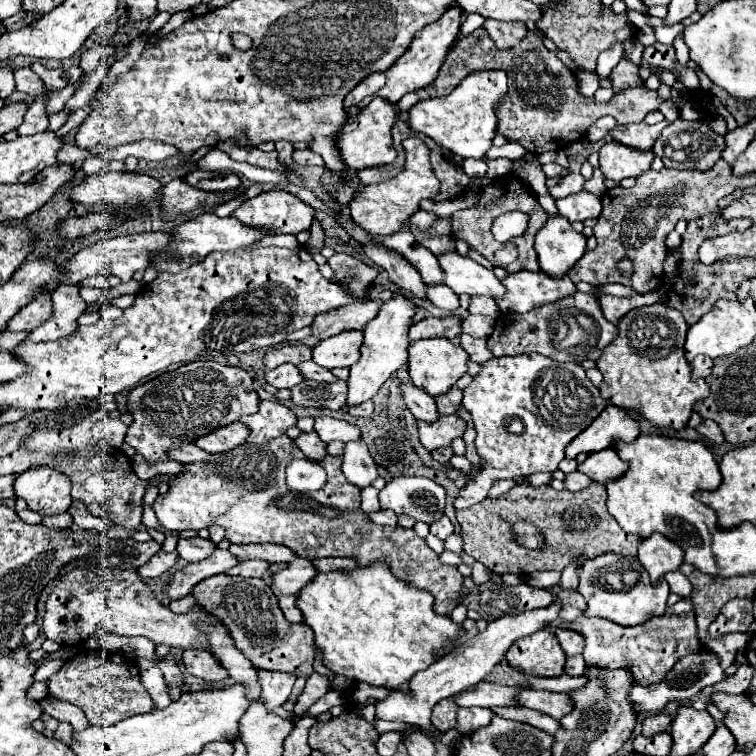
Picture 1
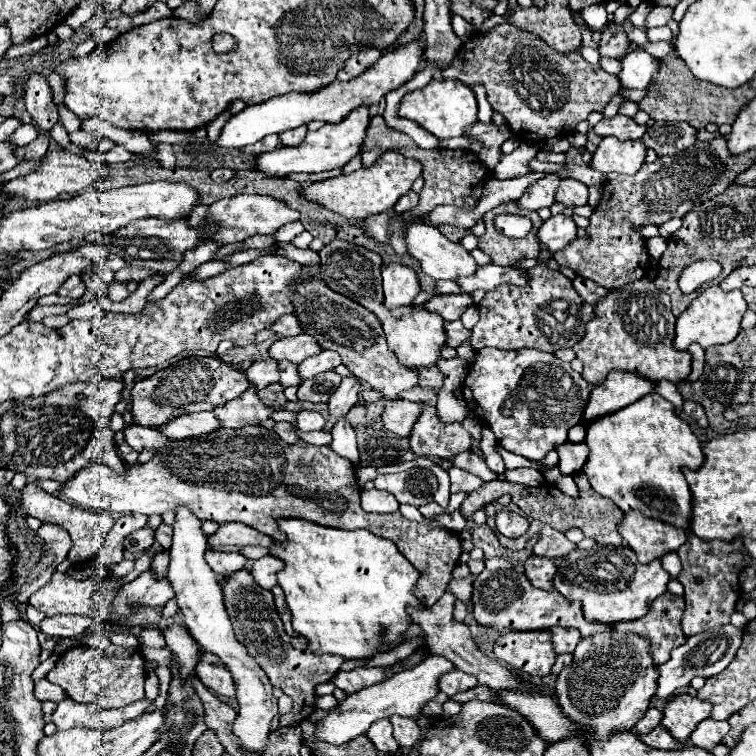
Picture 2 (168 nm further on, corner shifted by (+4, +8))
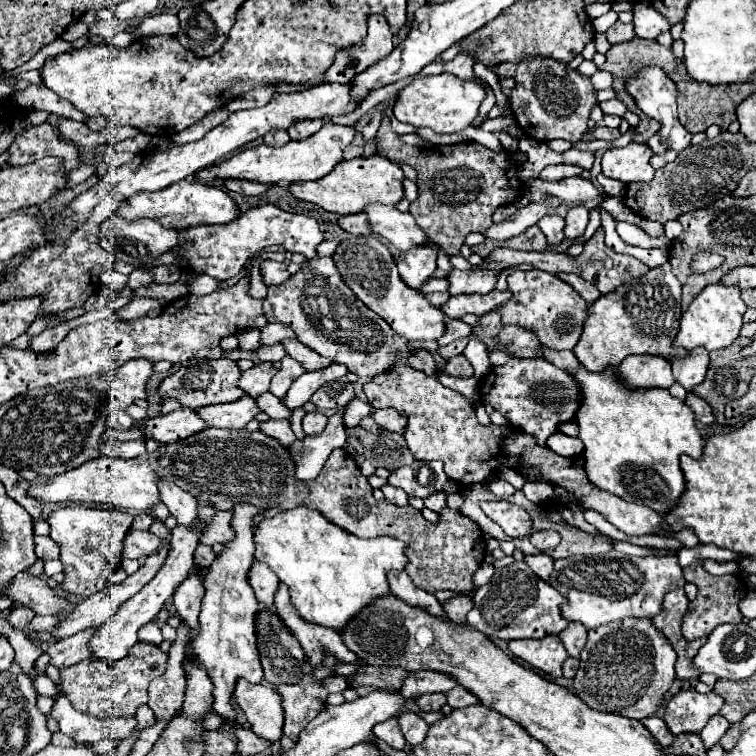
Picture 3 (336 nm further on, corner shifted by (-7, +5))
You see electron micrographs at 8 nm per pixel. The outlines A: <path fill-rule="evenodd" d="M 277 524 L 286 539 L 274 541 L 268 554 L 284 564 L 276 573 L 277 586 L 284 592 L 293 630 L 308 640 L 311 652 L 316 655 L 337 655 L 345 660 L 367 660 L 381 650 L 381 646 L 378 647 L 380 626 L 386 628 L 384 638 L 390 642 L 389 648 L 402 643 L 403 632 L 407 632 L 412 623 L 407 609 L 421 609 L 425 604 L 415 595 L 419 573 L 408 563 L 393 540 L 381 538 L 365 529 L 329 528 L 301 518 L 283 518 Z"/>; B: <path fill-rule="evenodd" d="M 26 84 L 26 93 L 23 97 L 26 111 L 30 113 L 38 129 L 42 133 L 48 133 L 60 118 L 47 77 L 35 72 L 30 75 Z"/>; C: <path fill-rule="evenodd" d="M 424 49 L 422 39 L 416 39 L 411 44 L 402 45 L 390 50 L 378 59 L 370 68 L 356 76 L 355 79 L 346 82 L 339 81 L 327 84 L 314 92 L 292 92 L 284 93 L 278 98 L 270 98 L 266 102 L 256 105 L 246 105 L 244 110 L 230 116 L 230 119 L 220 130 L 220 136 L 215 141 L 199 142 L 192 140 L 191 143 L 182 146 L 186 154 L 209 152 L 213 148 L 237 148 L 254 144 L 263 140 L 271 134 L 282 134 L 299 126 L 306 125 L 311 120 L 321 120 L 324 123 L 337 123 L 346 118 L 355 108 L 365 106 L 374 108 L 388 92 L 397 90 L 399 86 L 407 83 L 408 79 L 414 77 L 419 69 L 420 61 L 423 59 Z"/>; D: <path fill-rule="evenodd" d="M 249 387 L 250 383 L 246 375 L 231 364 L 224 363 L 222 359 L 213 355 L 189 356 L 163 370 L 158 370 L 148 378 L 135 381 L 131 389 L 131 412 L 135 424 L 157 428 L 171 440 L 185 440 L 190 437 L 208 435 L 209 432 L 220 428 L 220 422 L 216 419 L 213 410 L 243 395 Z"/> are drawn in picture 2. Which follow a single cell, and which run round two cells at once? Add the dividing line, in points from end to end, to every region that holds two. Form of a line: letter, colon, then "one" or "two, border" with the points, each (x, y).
A: one
B: one
C: one
D: two, border (212, 411), (200, 410), (180, 414), (157, 428)

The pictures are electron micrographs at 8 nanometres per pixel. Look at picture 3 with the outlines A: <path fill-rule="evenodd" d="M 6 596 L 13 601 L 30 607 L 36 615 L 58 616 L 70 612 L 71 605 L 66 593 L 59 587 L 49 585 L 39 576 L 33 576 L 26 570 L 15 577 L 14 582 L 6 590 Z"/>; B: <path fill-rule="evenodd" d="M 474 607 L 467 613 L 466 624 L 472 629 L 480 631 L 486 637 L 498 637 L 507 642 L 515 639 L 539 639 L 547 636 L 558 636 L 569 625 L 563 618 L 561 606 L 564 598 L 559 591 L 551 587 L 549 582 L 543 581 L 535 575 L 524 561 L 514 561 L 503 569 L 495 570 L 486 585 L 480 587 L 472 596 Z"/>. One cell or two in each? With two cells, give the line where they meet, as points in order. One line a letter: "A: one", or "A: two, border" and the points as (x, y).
A: one
B: one

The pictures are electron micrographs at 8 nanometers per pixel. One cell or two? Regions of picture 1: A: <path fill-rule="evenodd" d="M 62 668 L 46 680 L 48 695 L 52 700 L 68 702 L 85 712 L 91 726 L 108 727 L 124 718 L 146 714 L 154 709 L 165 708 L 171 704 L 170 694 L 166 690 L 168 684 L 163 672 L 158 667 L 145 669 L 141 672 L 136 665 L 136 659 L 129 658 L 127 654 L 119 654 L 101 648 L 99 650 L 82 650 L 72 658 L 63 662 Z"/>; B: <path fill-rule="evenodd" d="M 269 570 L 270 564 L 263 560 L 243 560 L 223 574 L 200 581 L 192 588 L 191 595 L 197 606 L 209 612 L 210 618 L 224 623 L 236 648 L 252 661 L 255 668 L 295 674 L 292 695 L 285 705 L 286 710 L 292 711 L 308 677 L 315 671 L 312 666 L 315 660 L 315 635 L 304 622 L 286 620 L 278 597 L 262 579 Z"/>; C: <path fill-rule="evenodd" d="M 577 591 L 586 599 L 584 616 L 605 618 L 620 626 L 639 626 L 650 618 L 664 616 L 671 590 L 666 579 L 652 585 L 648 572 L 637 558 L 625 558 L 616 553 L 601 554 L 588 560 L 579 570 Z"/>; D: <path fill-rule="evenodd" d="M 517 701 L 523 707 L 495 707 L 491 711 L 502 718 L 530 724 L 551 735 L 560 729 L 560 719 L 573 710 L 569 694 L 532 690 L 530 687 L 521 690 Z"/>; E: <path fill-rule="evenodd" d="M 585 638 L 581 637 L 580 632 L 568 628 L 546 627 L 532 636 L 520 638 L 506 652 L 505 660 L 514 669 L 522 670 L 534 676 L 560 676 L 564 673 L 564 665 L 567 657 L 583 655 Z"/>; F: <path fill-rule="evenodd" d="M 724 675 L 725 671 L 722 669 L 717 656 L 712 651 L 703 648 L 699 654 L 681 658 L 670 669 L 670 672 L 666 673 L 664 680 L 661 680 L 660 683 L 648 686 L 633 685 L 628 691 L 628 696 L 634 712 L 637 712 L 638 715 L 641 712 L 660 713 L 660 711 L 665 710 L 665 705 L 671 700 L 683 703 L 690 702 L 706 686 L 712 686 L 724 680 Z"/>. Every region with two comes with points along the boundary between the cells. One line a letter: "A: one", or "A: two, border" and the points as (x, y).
A: two, border (141, 672), (139, 674), (141, 685), (149, 694), (155, 708)
B: two, border (224, 573), (232, 576), (261, 578)
C: one
D: two, border (523, 707), (530, 707), (541, 711), (559, 721)
E: two, border (552, 628), (553, 634), (561, 645), (561, 649), (567, 656)
F: one

